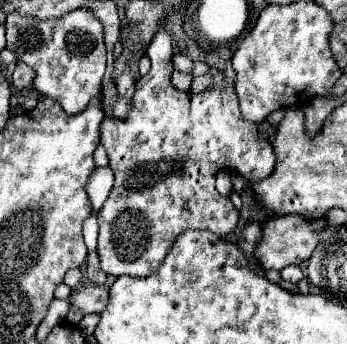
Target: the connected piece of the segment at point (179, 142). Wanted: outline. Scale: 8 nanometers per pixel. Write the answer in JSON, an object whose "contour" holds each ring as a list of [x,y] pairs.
{"contour":[[[161,27],[155,35],[155,39],[151,41],[151,45],[147,47],[145,55],[151,59],[151,71],[141,77],[137,81],[137,89],[135,89],[135,95],[133,95],[133,107],[129,109],[129,115],[119,121],[119,119],[105,119],[103,125],[101,125],[101,143],[105,145],[107,149],[107,155],[109,155],[109,167],[111,171],[115,173],[115,185],[113,185],[113,191],[109,195],[109,199],[105,201],[105,205],[101,207],[99,215],[97,215],[97,221],[99,221],[99,247],[97,247],[97,253],[99,253],[99,259],[101,259],[101,269],[107,273],[107,275],[113,275],[113,277],[121,277],[121,275],[133,275],[133,277],[145,277],[149,275],[155,267],[161,265],[161,261],[165,259],[167,251],[171,249],[173,241],[177,235],[181,235],[183,231],[187,229],[207,229],[219,237],[225,237],[227,233],[231,233],[237,225],[237,217],[239,213],[235,211],[233,203],[229,197],[221,197],[215,189],[215,175],[219,169],[229,169],[229,171],[239,171],[239,175],[243,175],[247,181],[255,183],[255,181],[261,181],[265,177],[269,177],[275,169],[275,153],[273,153],[273,147],[271,143],[265,143],[265,141],[259,141],[257,139],[257,125],[247,121],[241,111],[239,111],[239,101],[237,101],[237,95],[235,95],[235,87],[233,85],[227,85],[225,83],[225,75],[217,69],[211,69],[211,77],[213,77],[213,87],[207,89],[205,93],[201,95],[193,95],[189,91],[179,91],[171,85],[171,59],[173,59],[173,49],[171,49],[171,35]]]}

